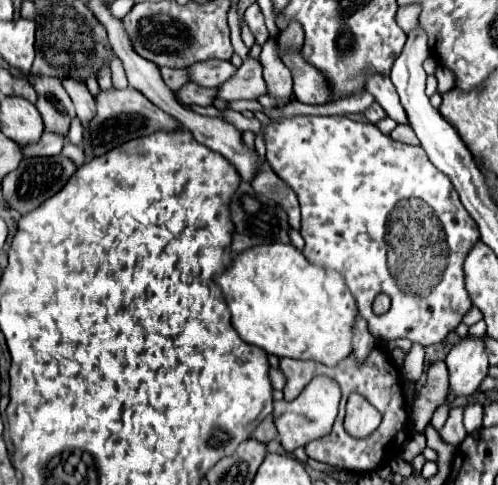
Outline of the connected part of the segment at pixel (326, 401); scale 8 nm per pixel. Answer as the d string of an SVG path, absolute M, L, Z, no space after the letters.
M317 376L293 402L287 400L273 402L273 422L277 426L281 446L291 454L295 448L305 446L309 440L329 434L329 428L333 426L333 420L337 416L339 400L341 400L339 384L327 376Z

